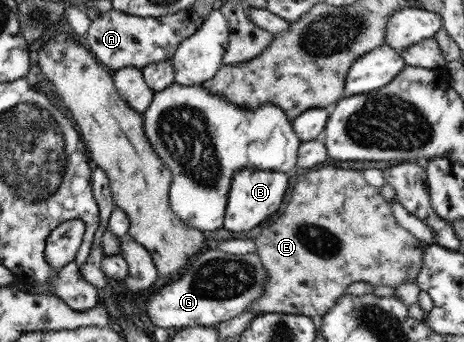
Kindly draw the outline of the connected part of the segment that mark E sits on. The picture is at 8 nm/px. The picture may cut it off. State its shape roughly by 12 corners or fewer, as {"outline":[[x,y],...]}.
{"outline":[[358,169],[298,176],[246,311],[316,320],[398,288],[422,244]]}

